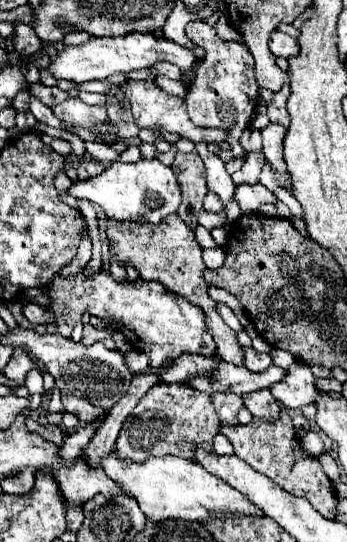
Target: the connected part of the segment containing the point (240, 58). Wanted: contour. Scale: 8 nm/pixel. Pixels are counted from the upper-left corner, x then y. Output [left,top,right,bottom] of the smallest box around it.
[185,20,259,158]

